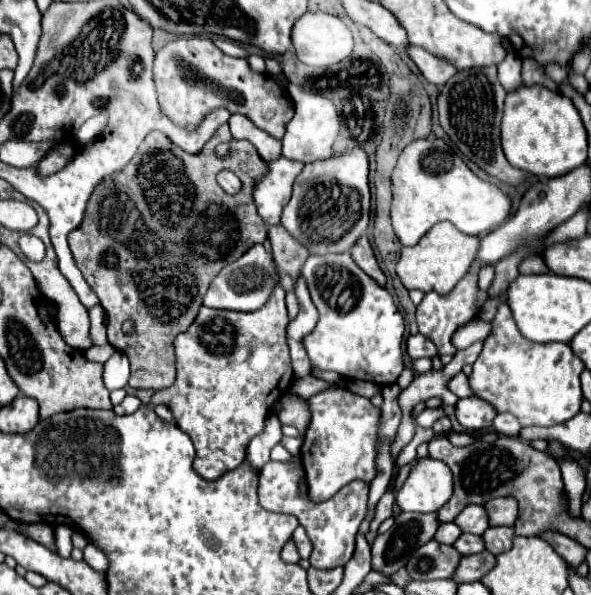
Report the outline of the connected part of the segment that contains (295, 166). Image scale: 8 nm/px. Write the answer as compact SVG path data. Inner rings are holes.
M287 158L269 162L269 174L261 182L257 182L253 190L259 216L267 222L267 226L279 224L281 212L291 198L295 176L301 170L303 170L303 162L295 162Z

